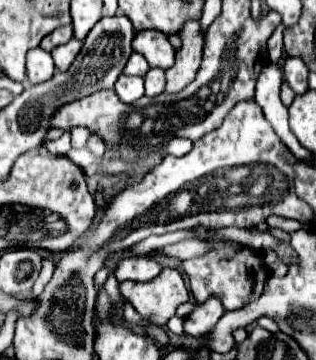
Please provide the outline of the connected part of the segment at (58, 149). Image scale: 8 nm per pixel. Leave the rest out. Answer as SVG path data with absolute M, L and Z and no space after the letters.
M63 132L61 138L57 138L57 140L45 140L43 146L45 146L49 152L53 152L53 154L63 156L63 154L67 154L69 148L71 148L71 136L69 136L69 132Z

